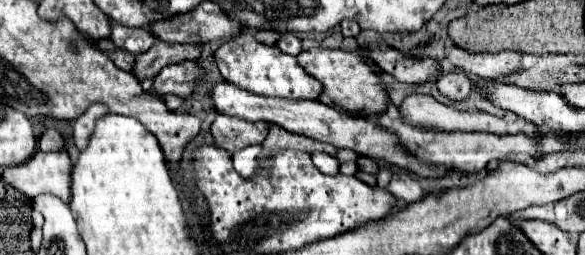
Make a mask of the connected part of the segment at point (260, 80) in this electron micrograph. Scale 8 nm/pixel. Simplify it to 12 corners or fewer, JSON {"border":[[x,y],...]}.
{"border":[[257,41],[215,53],[225,81],[263,97],[317,99],[295,57]]}

